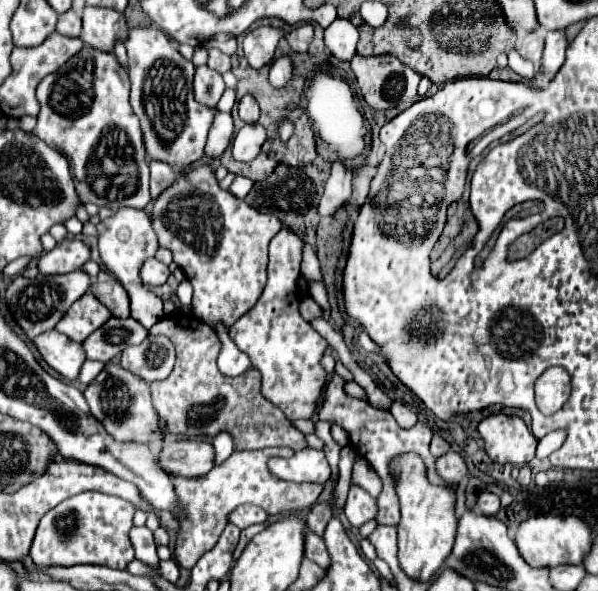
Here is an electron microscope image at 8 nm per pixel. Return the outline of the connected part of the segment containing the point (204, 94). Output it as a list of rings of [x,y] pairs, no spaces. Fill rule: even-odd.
[[[201,65],[195,69],[195,81],[193,81],[193,93],[195,99],[205,105],[205,107],[217,107],[221,93],[225,89],[225,83],[221,79],[221,75],[213,69],[209,69],[207,65]]]

